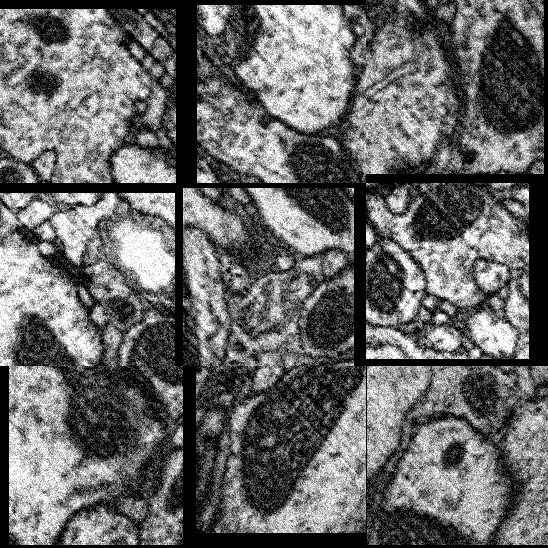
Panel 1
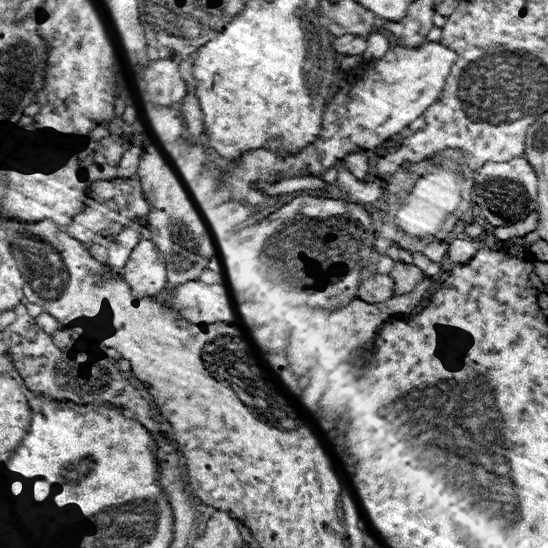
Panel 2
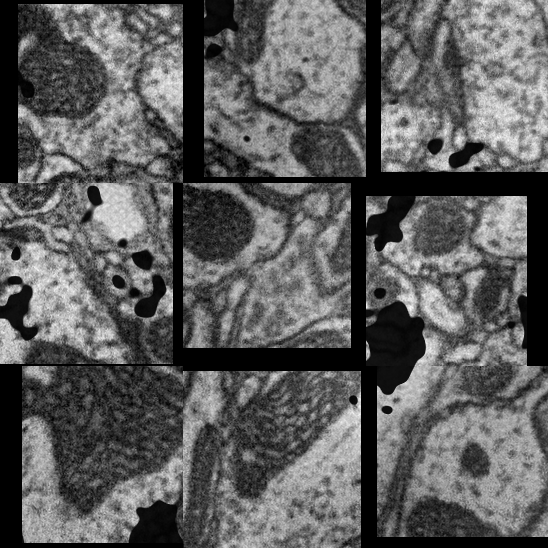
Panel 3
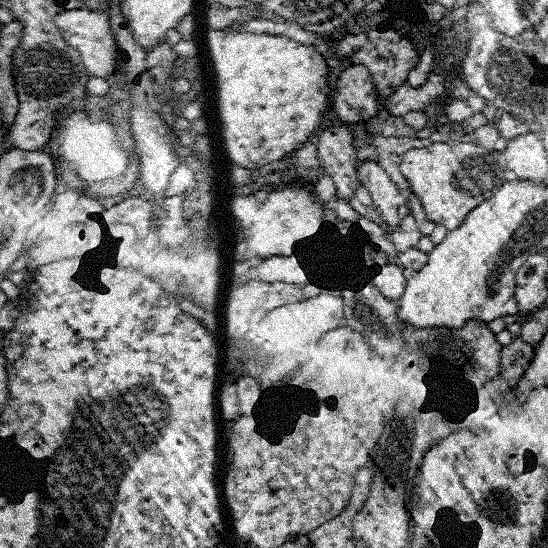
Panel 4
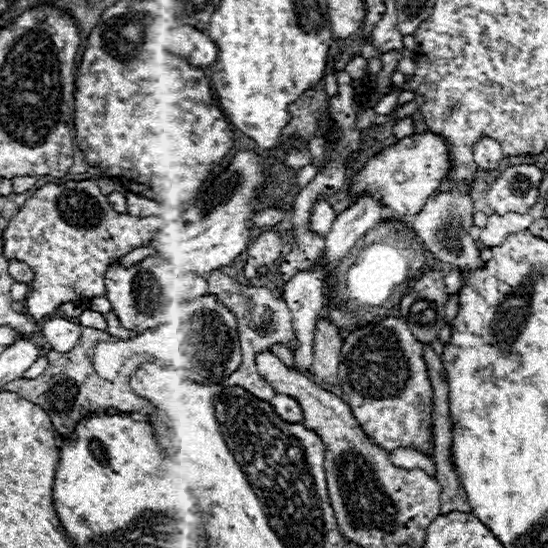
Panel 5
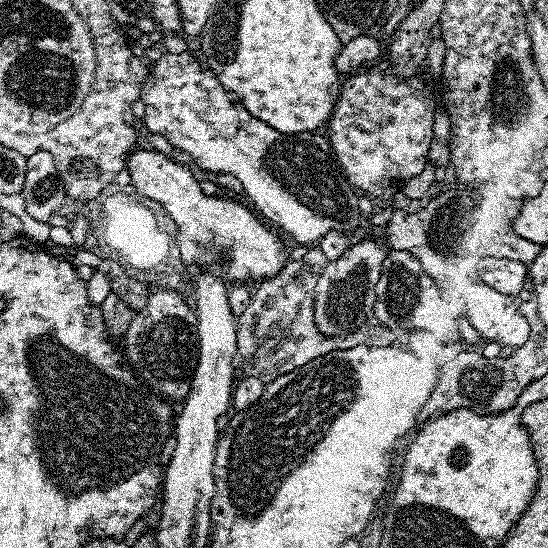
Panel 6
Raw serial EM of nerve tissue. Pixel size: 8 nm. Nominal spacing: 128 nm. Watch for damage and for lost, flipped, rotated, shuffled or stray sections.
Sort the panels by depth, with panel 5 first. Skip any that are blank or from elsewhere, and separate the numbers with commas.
5, 1, 6, 3, 2, 4

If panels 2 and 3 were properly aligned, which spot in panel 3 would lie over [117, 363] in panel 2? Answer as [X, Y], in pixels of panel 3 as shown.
[451, 366]

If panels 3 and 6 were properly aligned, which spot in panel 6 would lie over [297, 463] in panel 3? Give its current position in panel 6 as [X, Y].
[298, 464]

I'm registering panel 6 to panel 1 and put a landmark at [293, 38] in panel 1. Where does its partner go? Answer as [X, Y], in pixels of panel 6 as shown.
[275, 40]

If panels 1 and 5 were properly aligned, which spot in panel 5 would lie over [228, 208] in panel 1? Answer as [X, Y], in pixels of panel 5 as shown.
[307, 212]

